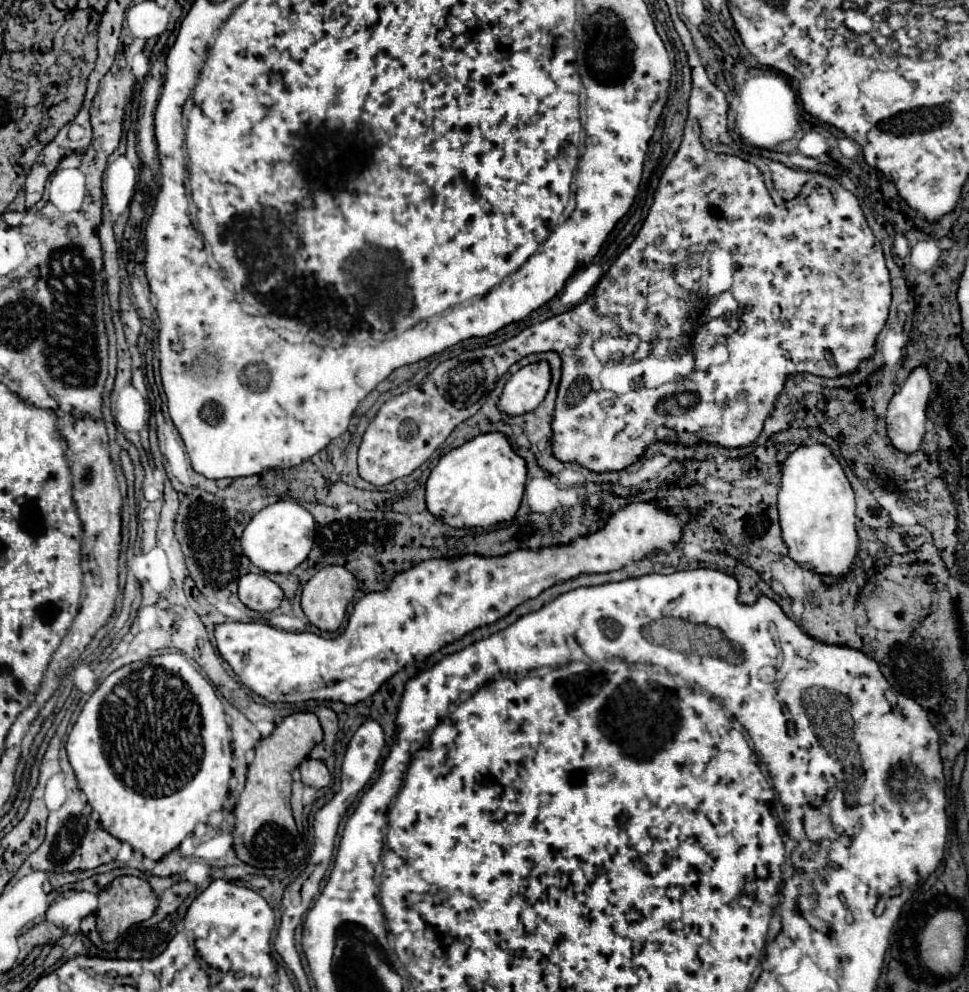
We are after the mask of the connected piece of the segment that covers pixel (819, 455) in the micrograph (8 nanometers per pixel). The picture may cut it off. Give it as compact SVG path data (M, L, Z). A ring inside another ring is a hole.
M821 442L799 446L783 462L783 478L779 486L779 522L783 530L783 540L789 546L789 556L801 562L805 568L813 568L819 574L827 576L827 582L835 582L839 576L847 574L859 548L855 532L855 500L853 488L831 448Z

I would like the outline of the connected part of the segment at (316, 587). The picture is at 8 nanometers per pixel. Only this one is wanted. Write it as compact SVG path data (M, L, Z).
M343 566L321 568L301 594L301 608L309 622L323 632L335 632L345 618L355 584L355 576Z

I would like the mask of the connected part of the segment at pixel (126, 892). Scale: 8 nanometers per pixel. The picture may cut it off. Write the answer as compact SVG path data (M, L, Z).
M119 876L107 888L99 892L99 910L97 910L97 930L103 940L113 942L121 936L129 926L151 918L153 910L157 908L157 896L151 884L137 876Z

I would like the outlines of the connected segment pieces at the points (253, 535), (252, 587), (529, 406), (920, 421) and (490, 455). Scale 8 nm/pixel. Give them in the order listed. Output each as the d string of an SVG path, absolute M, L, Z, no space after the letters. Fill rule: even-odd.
M279 500L259 510L243 530L243 552L263 572L291 572L311 552L315 536L313 516L293 500Z
M245 574L239 580L239 600L255 612L277 610L283 590L265 574Z
M545 360L519 368L505 384L499 408L505 414L525 414L543 402L551 384L551 368Z
M921 364L917 366L907 380L899 386L899 390L893 394L889 408L887 408L887 434L893 442L895 448L899 448L901 452L915 452L919 450L921 438L925 434L925 410L927 410L927 400L929 400L929 392L931 392L931 376L929 370Z
M487 432L487 434L479 434L471 440L467 440L463 446L453 448L449 454L445 454L439 460L439 464L429 474L425 500L427 500L429 512L435 514L437 518L441 518L449 526L455 526L455 528L489 528L497 522L505 522L505 520L511 520L515 516L515 512L519 510L521 498L523 498L525 480L527 480L525 460L515 452L507 434Z

